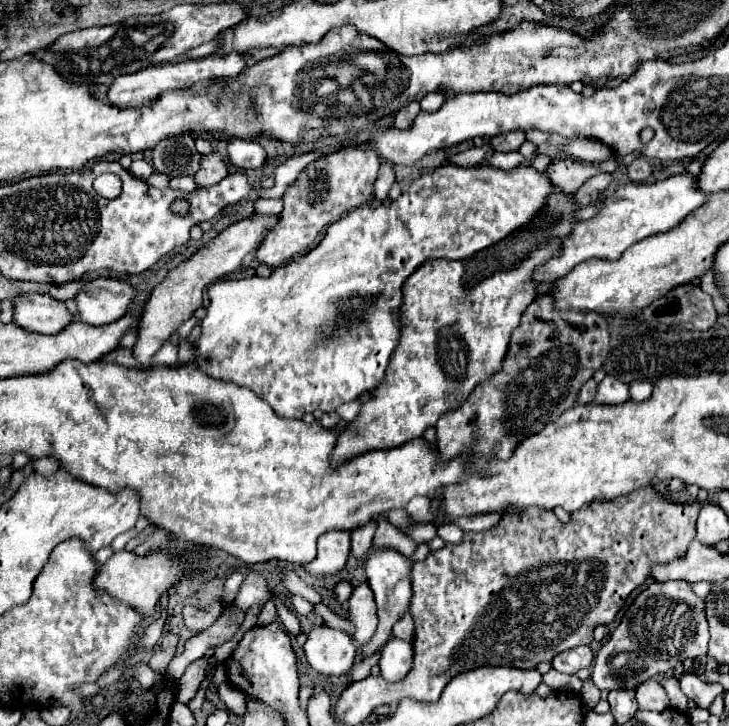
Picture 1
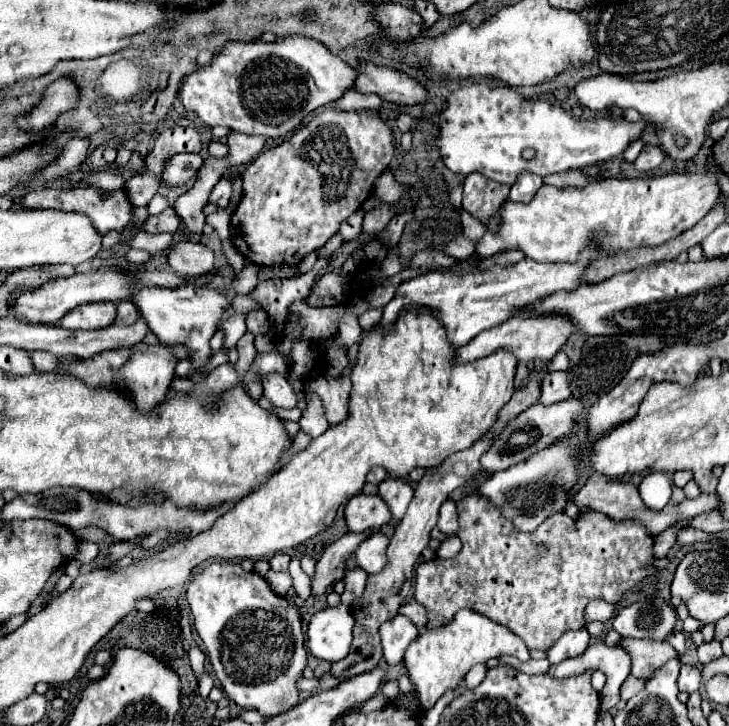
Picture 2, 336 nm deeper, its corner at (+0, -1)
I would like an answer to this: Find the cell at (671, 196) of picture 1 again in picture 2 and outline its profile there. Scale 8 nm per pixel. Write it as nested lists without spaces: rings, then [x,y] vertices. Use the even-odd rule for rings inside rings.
[[[592,243],[586,251],[582,251],[580,259],[572,265],[568,263],[552,263],[552,265],[540,265],[538,261],[524,257],[522,261],[518,261],[516,265],[510,267],[490,267],[486,271],[464,271],[464,267],[452,267],[448,271],[428,271],[418,275],[416,279],[410,279],[406,283],[402,283],[396,289],[394,299],[384,307],[382,313],[382,327],[390,329],[390,325],[396,323],[400,311],[404,307],[414,307],[414,309],[430,309],[438,315],[438,319],[442,321],[448,341],[452,347],[462,347],[466,345],[470,339],[474,339],[480,331],[496,327],[498,323],[514,317],[520,309],[526,309],[530,303],[534,303],[536,299],[542,299],[546,295],[552,295],[554,291],[562,291],[562,289],[574,289],[578,287],[582,281],[582,271],[586,269],[586,263],[590,263],[590,259],[598,257],[596,245]]]

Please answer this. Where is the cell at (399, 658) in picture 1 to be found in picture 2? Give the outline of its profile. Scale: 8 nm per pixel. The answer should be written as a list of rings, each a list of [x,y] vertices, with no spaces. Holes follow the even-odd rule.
[[[396,615],[394,619],[384,621],[380,627],[380,639],[386,663],[388,665],[402,663],[406,647],[416,639],[416,635],[418,635],[416,625],[404,615]]]

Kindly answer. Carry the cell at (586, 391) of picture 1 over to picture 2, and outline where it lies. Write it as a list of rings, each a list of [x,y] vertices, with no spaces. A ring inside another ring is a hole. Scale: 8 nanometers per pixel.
[[[556,371],[556,373],[548,373],[542,381],[542,389],[540,389],[540,397],[538,403],[542,405],[554,405],[558,401],[566,401],[570,399],[570,383],[566,379],[564,371]]]

